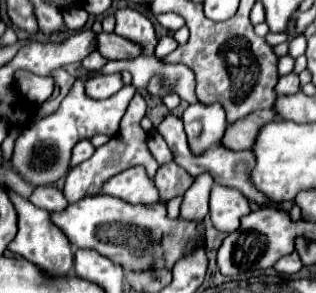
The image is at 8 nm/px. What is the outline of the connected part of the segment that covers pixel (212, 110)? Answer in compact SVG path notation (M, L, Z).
M216 103L190 105L184 111L182 121L184 121L184 131L188 135L188 145L196 155L218 145L228 125L222 105Z

